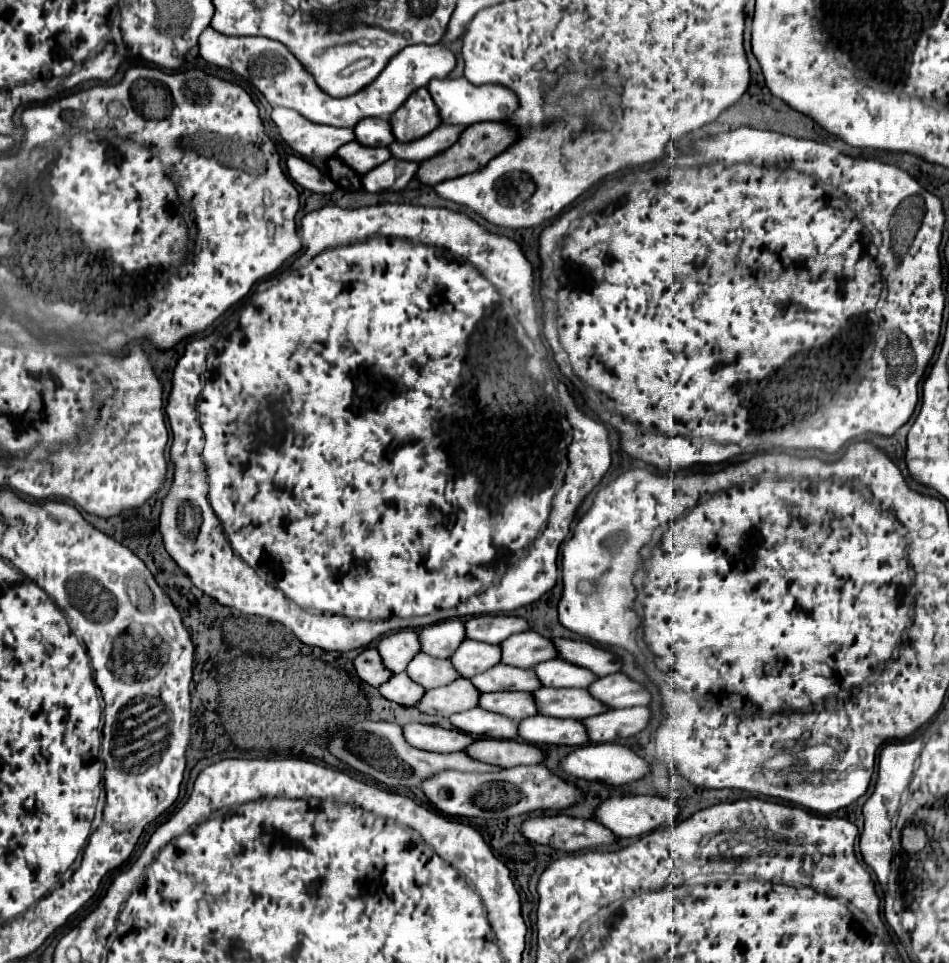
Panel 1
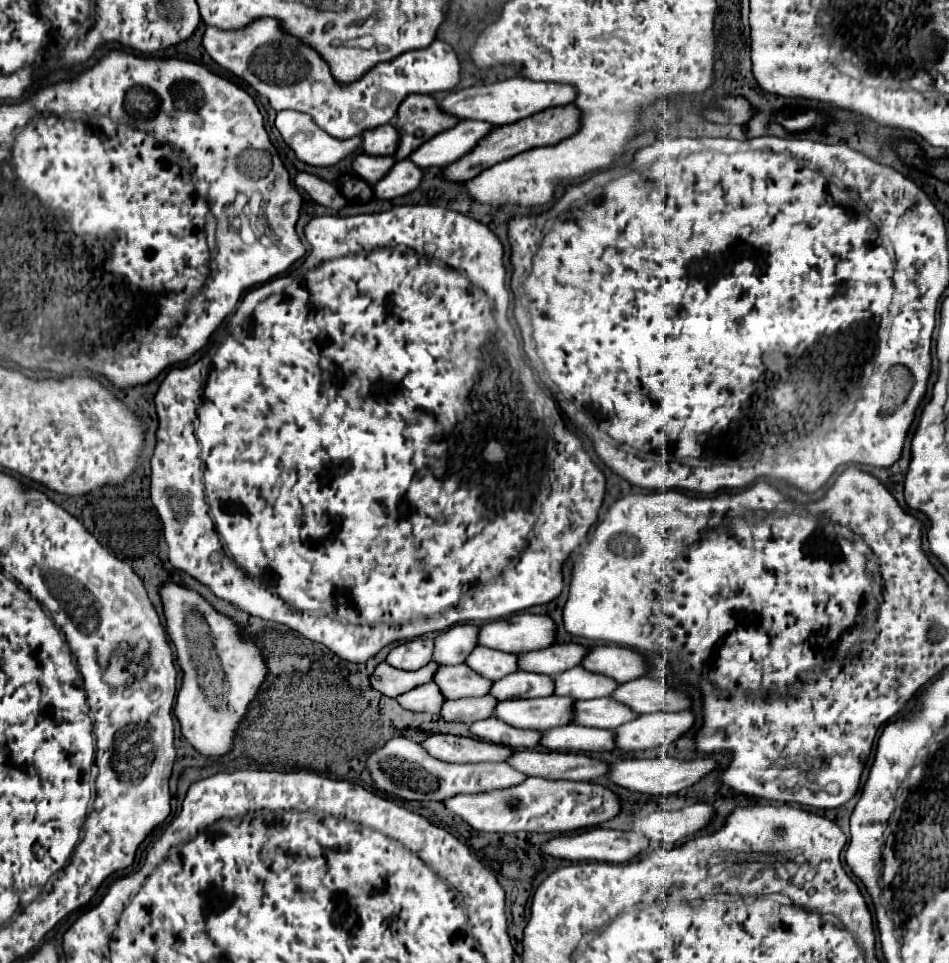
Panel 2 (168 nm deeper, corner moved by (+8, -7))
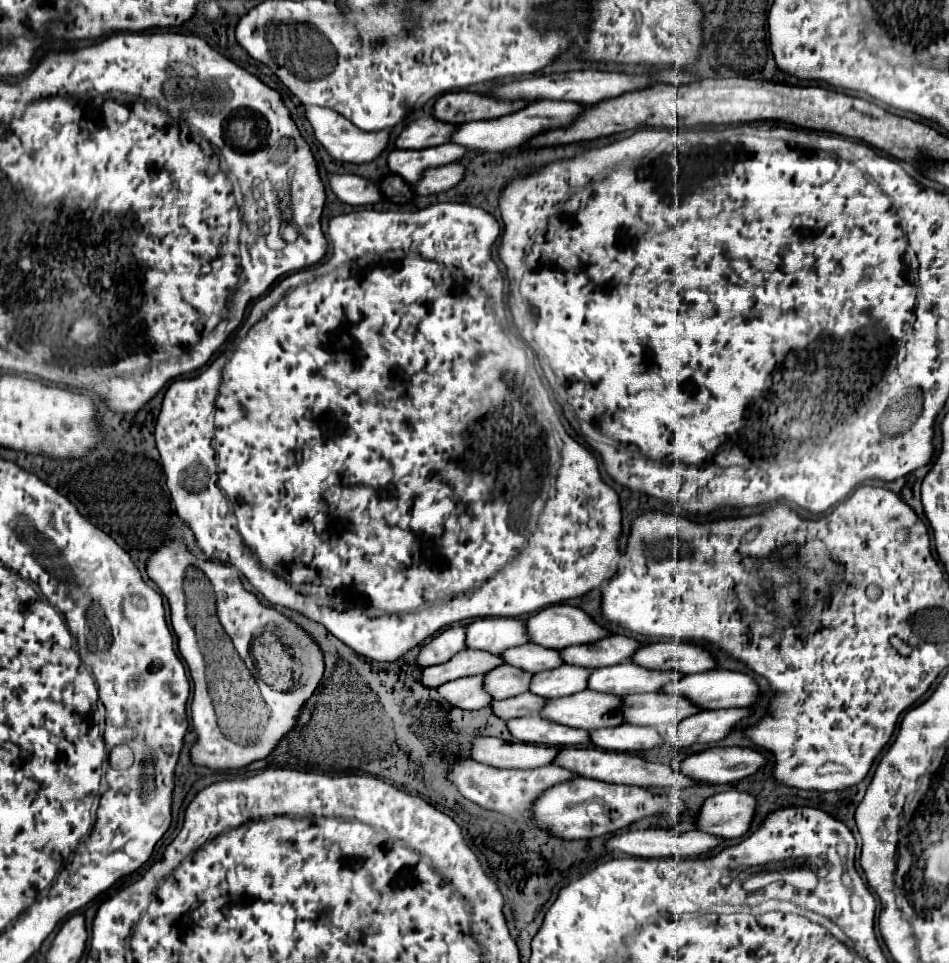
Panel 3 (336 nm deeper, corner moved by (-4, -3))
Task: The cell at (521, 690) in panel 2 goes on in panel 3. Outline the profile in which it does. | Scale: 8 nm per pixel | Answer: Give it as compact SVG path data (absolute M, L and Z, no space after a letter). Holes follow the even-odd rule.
M560 665L556 669L534 673L530 679L530 693L540 697L566 697L586 689L586 677L590 669Z

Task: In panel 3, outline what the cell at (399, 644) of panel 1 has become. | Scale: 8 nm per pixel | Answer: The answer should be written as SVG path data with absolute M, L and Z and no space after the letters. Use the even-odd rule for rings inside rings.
M448 627L426 645L422 645L416 661L420 667L430 667L448 661L454 653L464 649L464 627Z

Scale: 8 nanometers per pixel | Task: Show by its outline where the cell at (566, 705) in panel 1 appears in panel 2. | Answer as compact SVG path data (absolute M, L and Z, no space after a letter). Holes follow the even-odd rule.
M614 697L576 701L576 707L574 707L574 723L586 725L586 727L616 729L618 725L624 725L634 717L640 717L640 713L626 709L626 705L622 705L620 701L614 701Z

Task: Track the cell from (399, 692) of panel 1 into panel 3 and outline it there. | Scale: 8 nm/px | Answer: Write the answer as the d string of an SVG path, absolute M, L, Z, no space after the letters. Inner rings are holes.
M462 677L448 681L438 687L438 693L454 707L460 709L482 709L490 703L490 695L482 689L482 677Z

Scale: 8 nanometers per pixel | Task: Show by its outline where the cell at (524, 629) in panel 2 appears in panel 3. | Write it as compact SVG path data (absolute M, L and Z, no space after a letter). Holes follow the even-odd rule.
M570 605L546 607L530 615L524 625L530 643L556 651L570 645L598 641L608 635L608 631L594 623L582 609Z

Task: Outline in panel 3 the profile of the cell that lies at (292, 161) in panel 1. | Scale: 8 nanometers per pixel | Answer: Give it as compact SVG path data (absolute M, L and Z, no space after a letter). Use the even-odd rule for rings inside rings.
M330 175L328 177L328 185L332 189L332 193L346 205L358 207L358 205L372 205L376 201L380 201L380 193L378 193L378 185L358 177L358 175Z

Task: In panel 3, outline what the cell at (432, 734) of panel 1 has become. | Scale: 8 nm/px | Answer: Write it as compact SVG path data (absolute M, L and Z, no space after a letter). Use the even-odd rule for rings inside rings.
M474 737L470 757L478 763L508 769L532 769L548 765L558 747L502 741L498 737Z

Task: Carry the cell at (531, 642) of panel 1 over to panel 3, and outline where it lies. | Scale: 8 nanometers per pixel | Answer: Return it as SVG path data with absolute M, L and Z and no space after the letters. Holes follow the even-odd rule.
M610 635L594 643L566 647L560 651L560 657L568 665L596 669L596 667L608 667L608 665L618 665L620 661L628 661L630 653L634 653L634 649L638 647L642 647L642 643L626 635Z

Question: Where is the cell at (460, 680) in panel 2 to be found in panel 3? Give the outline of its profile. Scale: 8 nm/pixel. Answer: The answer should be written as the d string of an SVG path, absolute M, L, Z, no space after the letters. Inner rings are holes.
M498 665L488 673L484 673L482 677L484 677L484 689L488 695L492 695L492 699L506 699L528 691L526 685L532 673L514 669L510 665Z

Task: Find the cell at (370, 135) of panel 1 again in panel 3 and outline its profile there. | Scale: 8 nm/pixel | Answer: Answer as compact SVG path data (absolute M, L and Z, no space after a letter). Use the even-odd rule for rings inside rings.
M416 119L410 125L402 129L398 139L394 141L396 149L426 149L436 147L450 141L450 133L454 131L454 125L442 125L440 121L428 119Z

